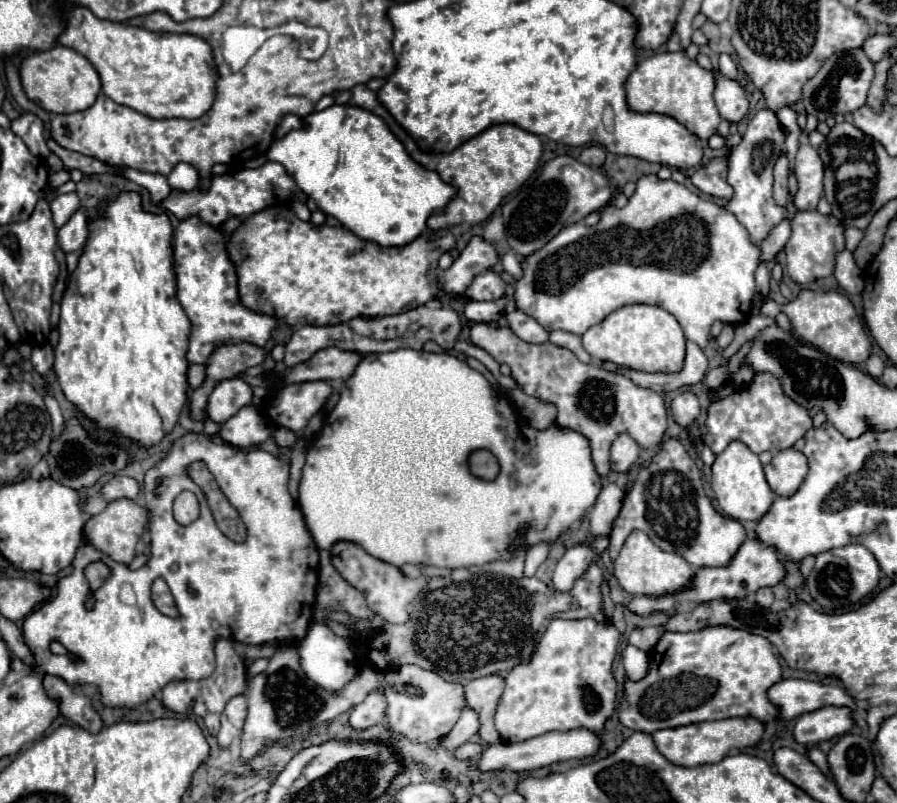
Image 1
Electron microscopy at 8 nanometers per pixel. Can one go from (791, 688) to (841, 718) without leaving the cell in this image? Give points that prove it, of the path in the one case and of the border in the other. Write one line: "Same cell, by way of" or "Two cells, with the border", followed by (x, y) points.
Two cells, with the border (795, 720), (805, 713), (822, 709), (827, 705), (846, 705), (853, 710), (852, 716), (856, 721), (857, 729)

